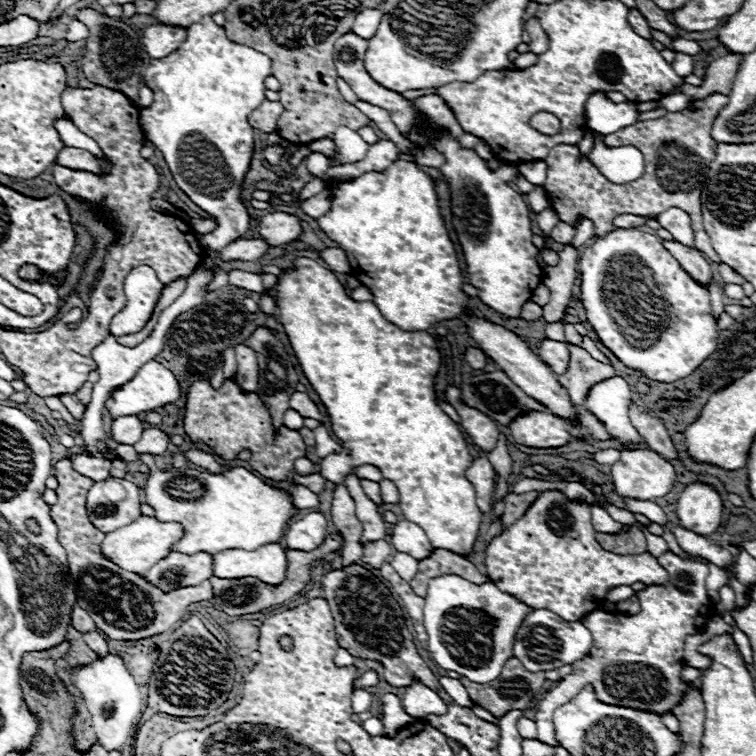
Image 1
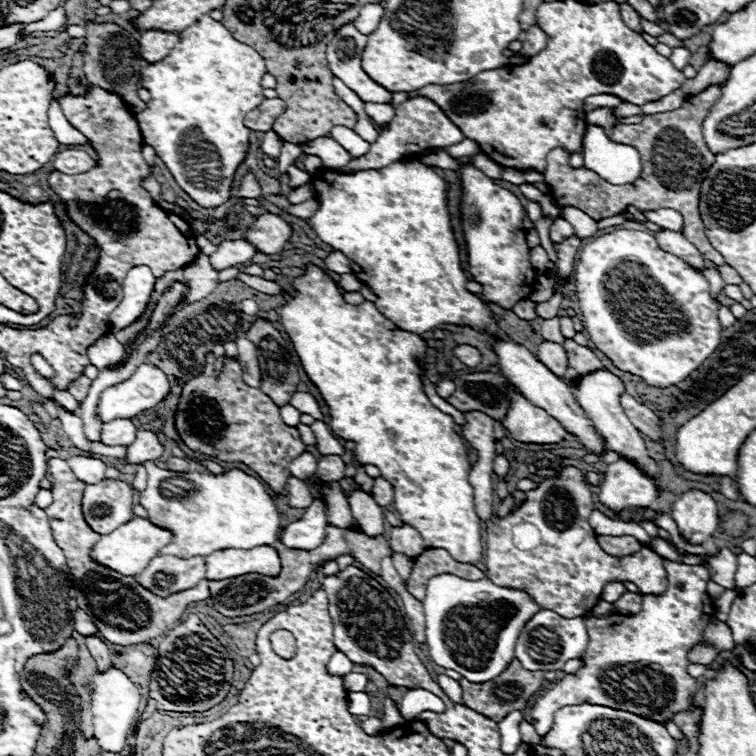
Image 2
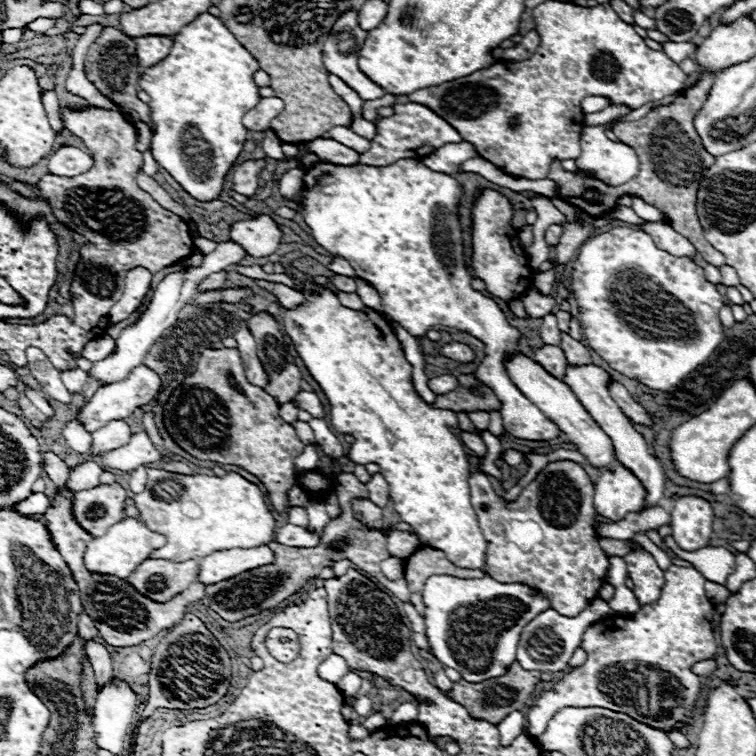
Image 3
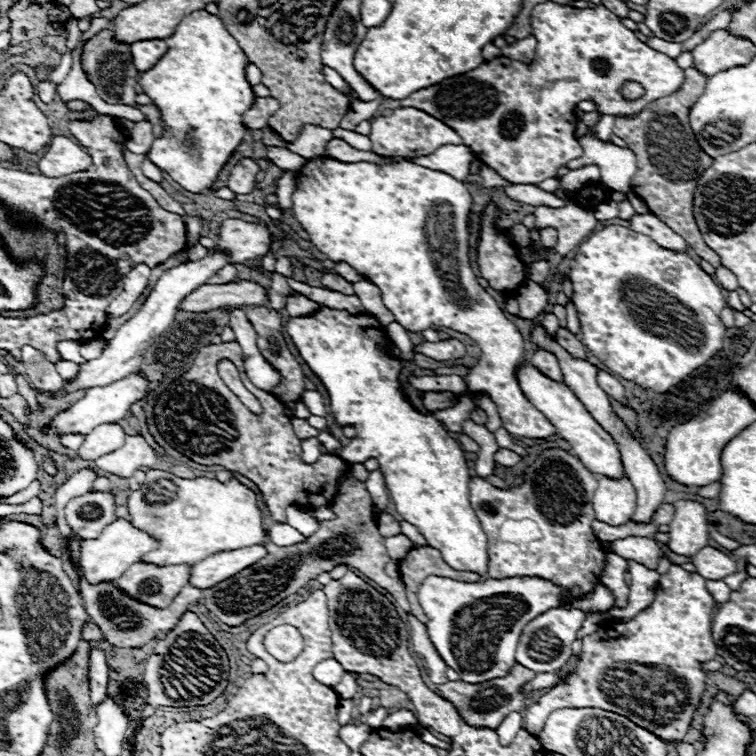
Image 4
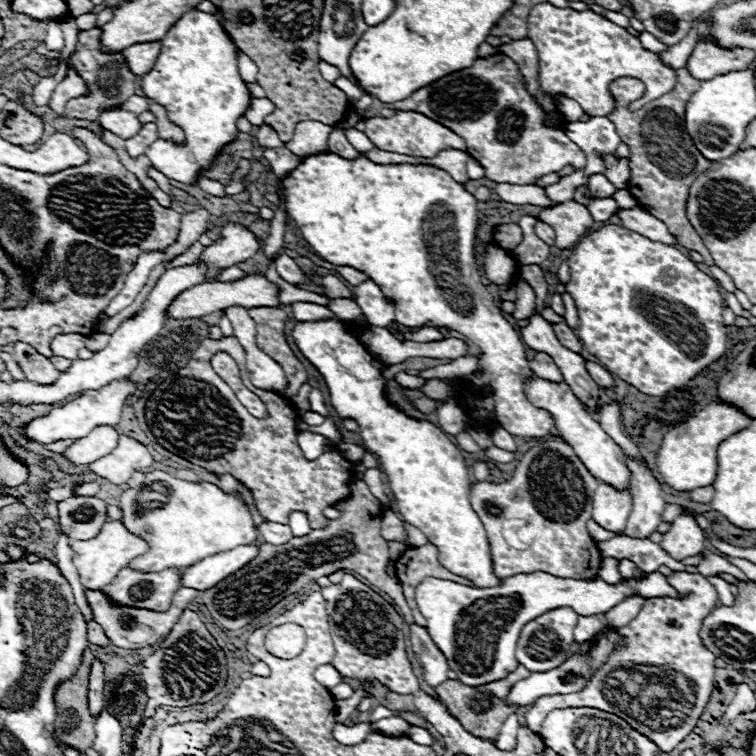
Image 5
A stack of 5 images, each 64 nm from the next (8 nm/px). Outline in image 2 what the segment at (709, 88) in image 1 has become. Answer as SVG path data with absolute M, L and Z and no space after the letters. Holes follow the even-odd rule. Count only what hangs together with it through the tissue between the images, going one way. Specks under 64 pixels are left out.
M706 62L706 64L698 70L698 74L696 74L694 78L690 78L690 80L684 82L682 92L684 92L684 94L698 94L698 92L704 90L708 84L722 84L722 82L726 82L726 78L728 78L728 70L730 70L730 66L726 66L726 64Z

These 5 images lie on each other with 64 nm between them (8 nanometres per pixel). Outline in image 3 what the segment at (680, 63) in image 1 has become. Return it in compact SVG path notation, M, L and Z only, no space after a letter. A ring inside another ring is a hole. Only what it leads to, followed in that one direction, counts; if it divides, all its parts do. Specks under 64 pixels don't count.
M688 40L688 42L662 42L662 48L676 64L680 64L684 58L694 54L696 44L692 40Z

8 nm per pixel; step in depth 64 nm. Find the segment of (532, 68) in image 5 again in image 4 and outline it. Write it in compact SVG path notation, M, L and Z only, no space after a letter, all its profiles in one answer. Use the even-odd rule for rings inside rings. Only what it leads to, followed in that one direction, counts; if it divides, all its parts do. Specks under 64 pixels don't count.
M528 36L528 38L522 38L514 44L508 44L502 50L502 56L506 58L512 58L512 60L520 60L520 62L526 62L530 64L536 56L536 38L534 36Z

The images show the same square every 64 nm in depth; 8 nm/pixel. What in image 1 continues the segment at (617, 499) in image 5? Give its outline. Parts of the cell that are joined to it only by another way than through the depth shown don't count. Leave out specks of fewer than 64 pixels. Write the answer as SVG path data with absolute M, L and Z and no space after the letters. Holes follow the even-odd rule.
M624 450L620 460L616 464L612 464L610 476L612 476L612 490L616 496L650 500L650 502L654 502L656 498L662 498L666 492L670 492L670 488L676 482L674 468L664 458L660 458L658 454L648 452L648 450Z

